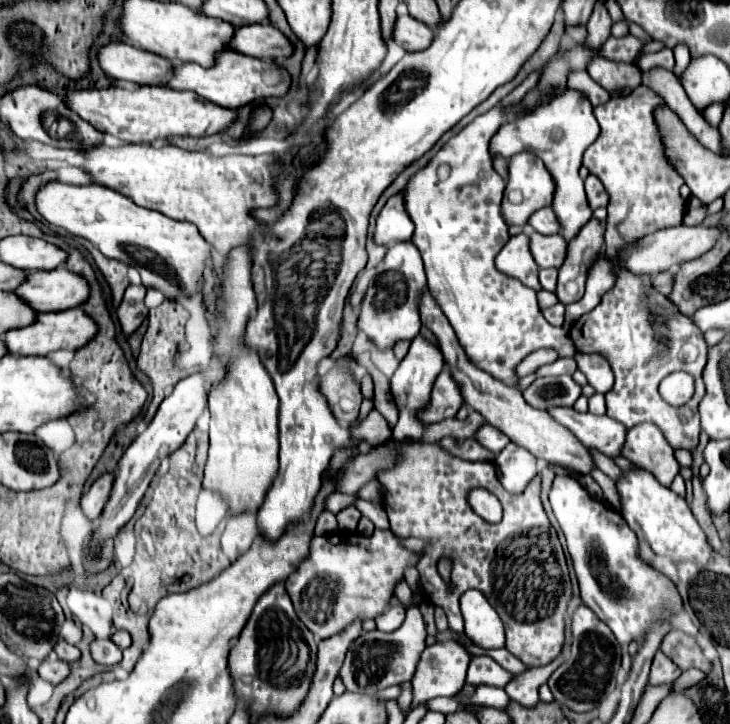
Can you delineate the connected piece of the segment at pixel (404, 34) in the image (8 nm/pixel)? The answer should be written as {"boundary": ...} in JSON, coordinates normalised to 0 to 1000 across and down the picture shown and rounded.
{"boundary":[[[553,19],[553,22],[542,25],[540,41],[537,41],[537,52],[556,72],[570,72],[570,69],[578,69],[578,66],[589,64],[592,44],[586,41],[584,33],[578,33],[573,28],[567,28],[564,22]]]}

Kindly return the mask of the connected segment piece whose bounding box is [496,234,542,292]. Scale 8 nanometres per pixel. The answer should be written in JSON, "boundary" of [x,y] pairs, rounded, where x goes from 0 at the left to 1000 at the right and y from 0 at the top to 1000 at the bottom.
{"boundary":[[[710,323],[710,326],[701,326],[696,331],[696,337],[679,354],[679,370],[688,378],[712,387],[718,395],[723,395],[734,403],[742,401],[742,395],[737,390],[737,373],[740,370],[726,351],[721,323]]]}

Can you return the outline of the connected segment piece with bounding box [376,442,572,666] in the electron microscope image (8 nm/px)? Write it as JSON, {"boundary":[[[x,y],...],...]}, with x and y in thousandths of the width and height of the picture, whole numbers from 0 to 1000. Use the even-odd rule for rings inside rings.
{"boundary":[[[584,610],[545,613],[545,619],[540,619],[540,622],[542,622],[540,646],[529,646],[529,649],[518,652],[518,657],[515,657],[526,674],[526,702],[529,702],[532,718],[534,718],[534,732],[542,740],[567,740],[567,743],[584,746],[578,768],[570,779],[570,785],[575,790],[575,809],[578,809],[578,818],[584,812],[586,829],[600,831],[600,837],[611,845],[616,870],[627,873],[627,848],[630,848],[627,826],[638,815],[652,812],[652,815],[663,818],[663,823],[668,826],[674,840],[679,840],[682,851],[688,854],[690,870],[693,870],[693,895],[704,906],[710,906],[721,920],[748,920],[751,914],[764,909],[773,895],[773,887],[775,887],[773,851],[775,851],[778,829],[784,823],[784,809],[781,809],[775,785],[770,785],[767,796],[764,796],[764,785],[756,787],[748,782],[753,776],[756,779],[775,776],[775,771],[773,771],[770,754],[764,749],[762,732],[753,727],[751,713],[740,693],[740,660],[734,657],[726,666],[726,671],[721,674],[721,680],[715,680],[710,685],[699,685],[688,674],[674,638],[638,638],[625,630],[616,630],[600,613],[584,613]],[[652,671],[668,674],[685,691],[685,696],[690,702],[690,715],[685,724],[671,724],[671,721],[660,718],[641,699],[638,682],[644,674],[652,674]],[[608,765],[614,765],[619,771],[616,804],[608,804],[597,790],[597,776]],[[699,776],[723,776],[723,782],[718,779],[712,787],[704,779],[699,782]]]}

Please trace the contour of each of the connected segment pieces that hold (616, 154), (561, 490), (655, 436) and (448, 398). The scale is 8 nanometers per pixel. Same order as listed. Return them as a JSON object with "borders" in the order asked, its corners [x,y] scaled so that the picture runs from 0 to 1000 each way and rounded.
{"borders":[[[[874,119],[866,130],[836,135],[830,144],[814,149],[814,160],[822,171],[822,185],[800,210],[800,229],[808,240],[819,243],[836,268],[833,304],[830,304],[830,340],[836,348],[852,343],[874,326],[918,315],[923,307],[934,307],[940,279],[932,273],[932,257],[937,246],[921,229],[912,215],[912,202],[896,152],[910,144],[888,119]]],[[[762,657],[751,688],[775,740],[797,831],[841,873],[849,890],[879,884],[885,862],[896,856],[901,829],[918,829],[918,854],[934,840],[926,809],[874,768],[874,743],[858,718],[852,718],[849,707],[827,691],[811,688],[803,674],[782,659]]],[[[879,583],[858,597],[852,630],[866,641],[888,644],[907,671],[918,671],[932,646],[907,594],[893,583]]],[[[605,511],[592,533],[592,544],[586,552],[586,561],[573,566],[570,577],[581,586],[589,588],[595,583],[605,583],[616,575],[625,575],[627,564],[633,561],[633,547],[630,536],[622,530],[616,514]]]]}

